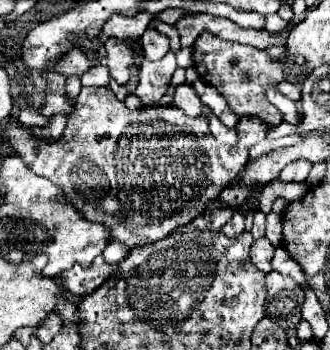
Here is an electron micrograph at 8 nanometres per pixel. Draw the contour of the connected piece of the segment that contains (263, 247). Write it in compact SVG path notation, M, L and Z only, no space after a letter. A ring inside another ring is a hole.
M259 238L251 246L251 262L261 270L261 272L271 272L271 258L273 258L273 244L267 238Z

